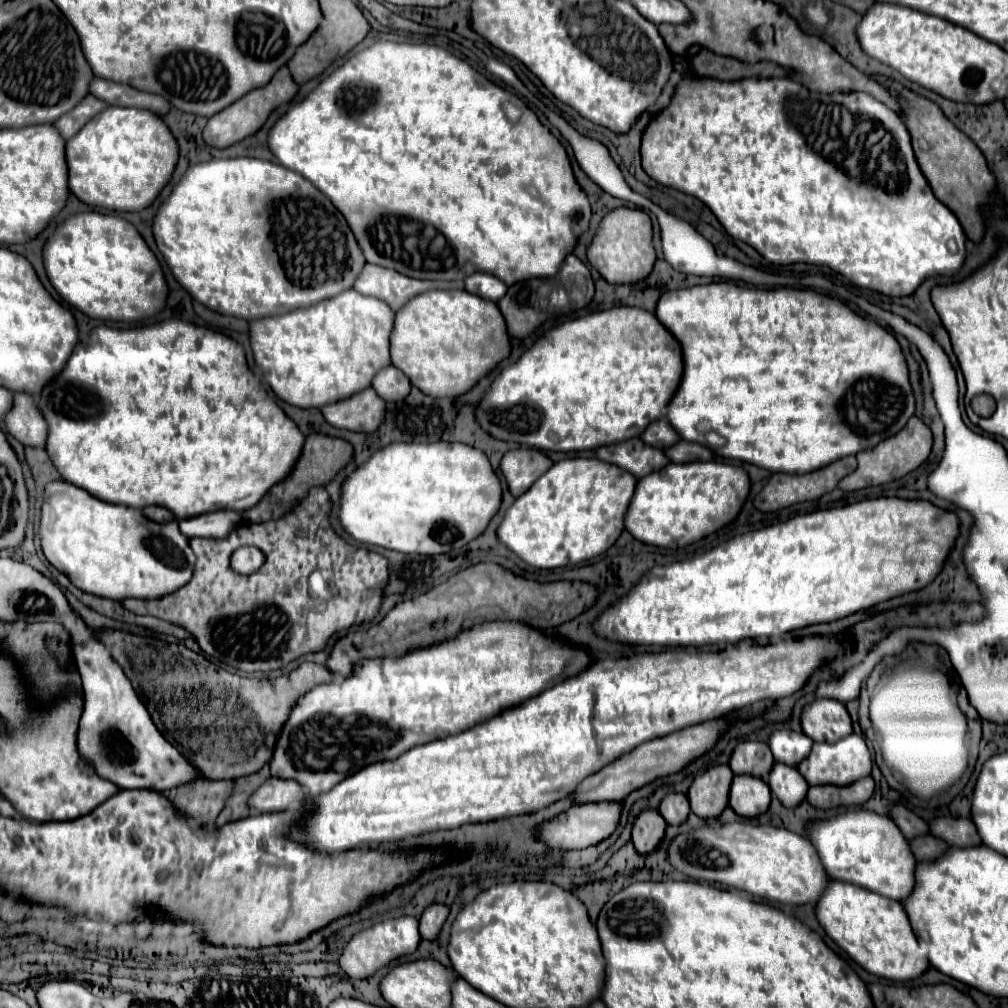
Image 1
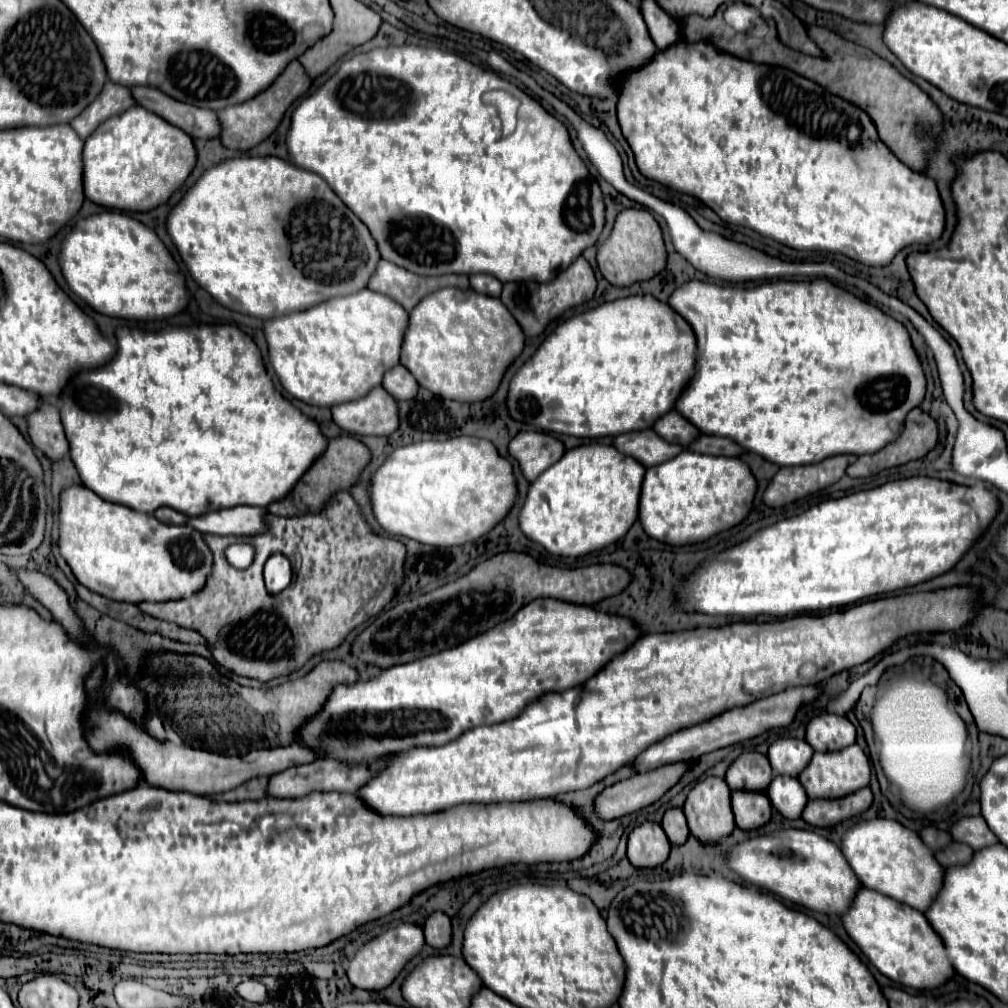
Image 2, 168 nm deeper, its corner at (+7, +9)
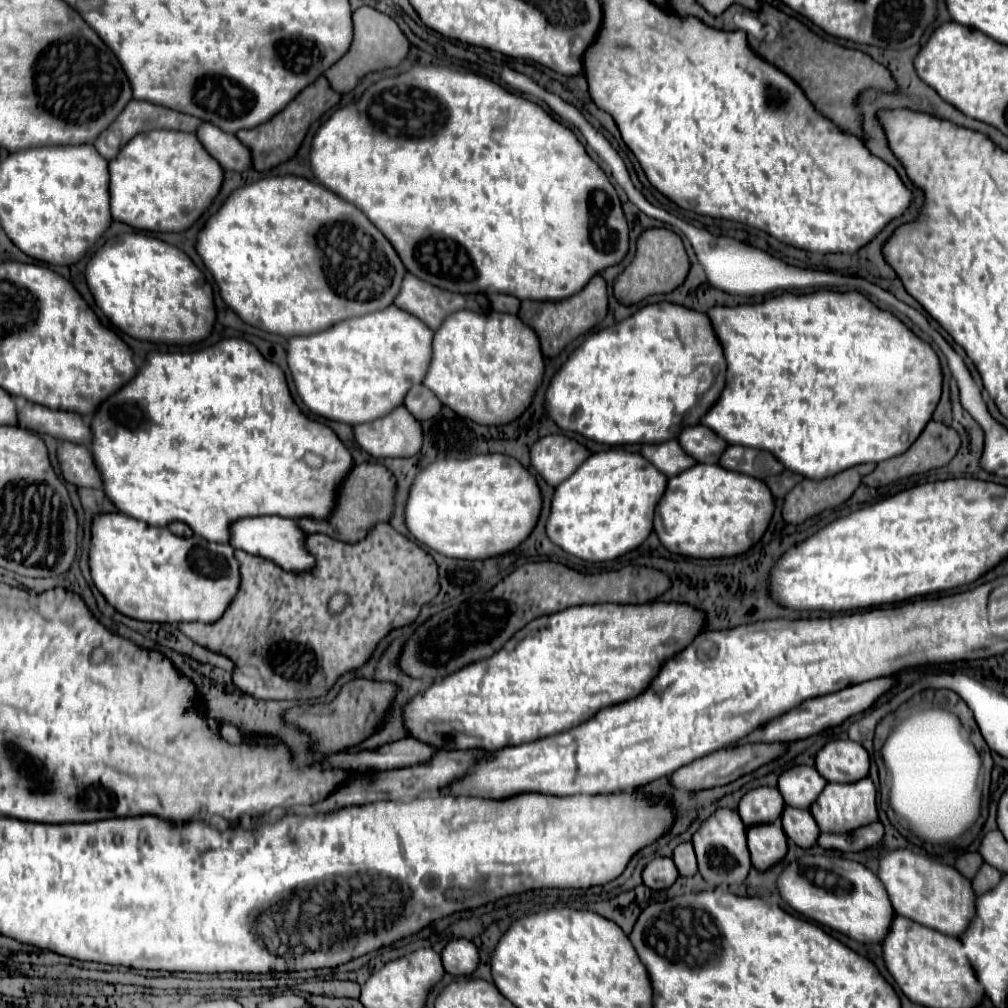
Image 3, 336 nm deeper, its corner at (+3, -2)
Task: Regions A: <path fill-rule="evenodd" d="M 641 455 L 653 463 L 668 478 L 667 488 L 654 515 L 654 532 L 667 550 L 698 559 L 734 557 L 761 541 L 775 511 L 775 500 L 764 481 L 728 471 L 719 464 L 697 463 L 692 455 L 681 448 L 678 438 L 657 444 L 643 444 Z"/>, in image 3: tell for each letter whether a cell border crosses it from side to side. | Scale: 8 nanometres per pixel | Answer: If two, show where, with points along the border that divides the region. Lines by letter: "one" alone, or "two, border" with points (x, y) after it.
A: two, border (696, 463), (675, 476), (668, 478)

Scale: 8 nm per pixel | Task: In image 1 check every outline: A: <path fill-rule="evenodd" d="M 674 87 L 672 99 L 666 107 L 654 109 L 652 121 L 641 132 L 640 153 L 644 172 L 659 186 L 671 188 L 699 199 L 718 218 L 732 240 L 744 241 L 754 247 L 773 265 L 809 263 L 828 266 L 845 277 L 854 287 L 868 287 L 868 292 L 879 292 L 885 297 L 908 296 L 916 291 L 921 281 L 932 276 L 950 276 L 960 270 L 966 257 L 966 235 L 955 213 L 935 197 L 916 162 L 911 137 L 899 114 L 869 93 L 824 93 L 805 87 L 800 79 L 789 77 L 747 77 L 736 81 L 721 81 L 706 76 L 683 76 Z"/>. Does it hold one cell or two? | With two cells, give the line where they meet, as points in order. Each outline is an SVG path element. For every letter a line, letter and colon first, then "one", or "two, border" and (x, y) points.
A: one

